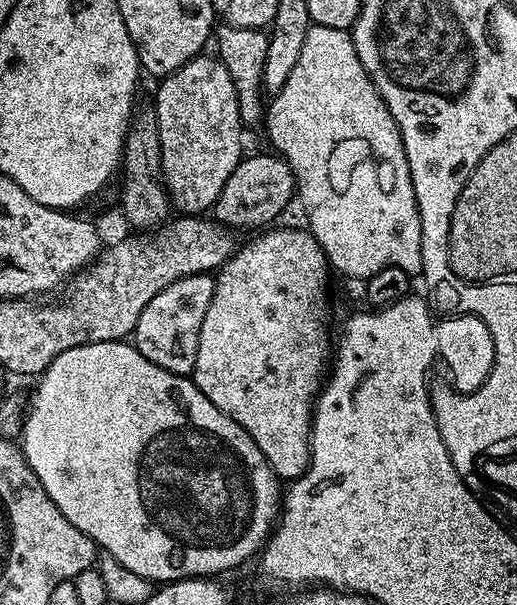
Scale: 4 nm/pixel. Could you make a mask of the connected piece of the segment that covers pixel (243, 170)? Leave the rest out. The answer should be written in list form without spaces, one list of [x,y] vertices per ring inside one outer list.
[[[259,153],[256,157],[244,156],[233,171],[233,175],[229,175],[229,183],[225,183],[221,195],[213,206],[213,217],[219,224],[227,226],[232,231],[240,231],[239,229],[259,231],[278,222],[275,220],[286,211],[291,197],[293,201],[297,190],[295,176],[289,163],[278,155],[267,153]]]

